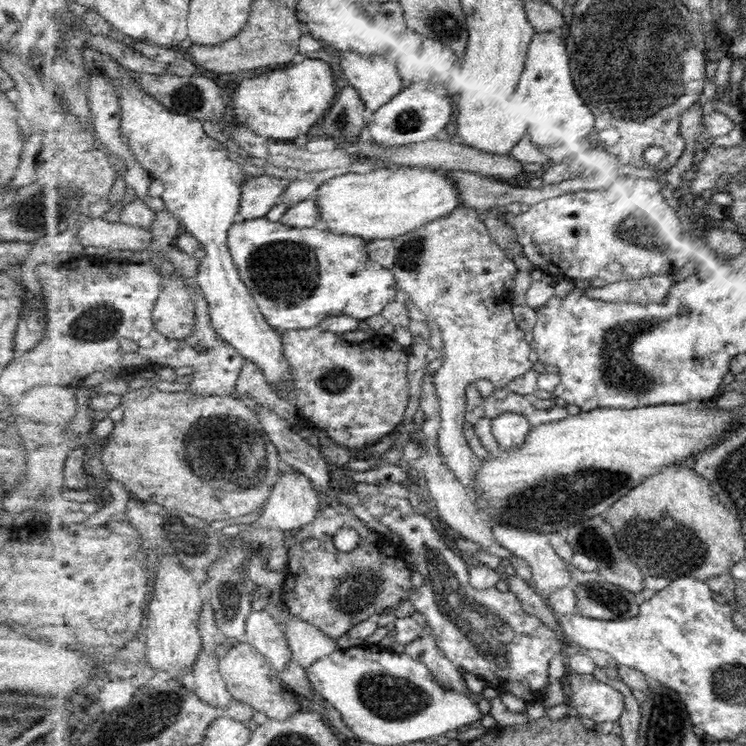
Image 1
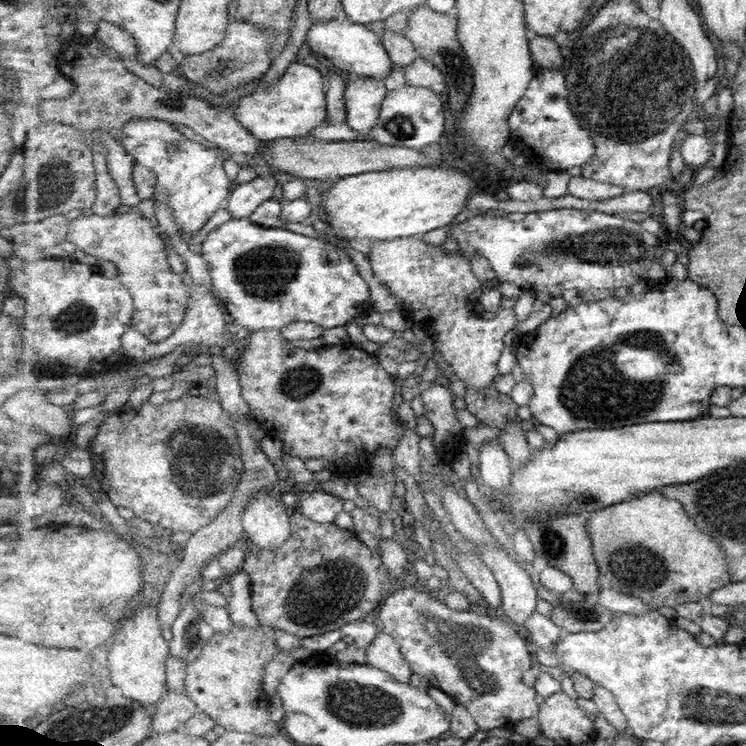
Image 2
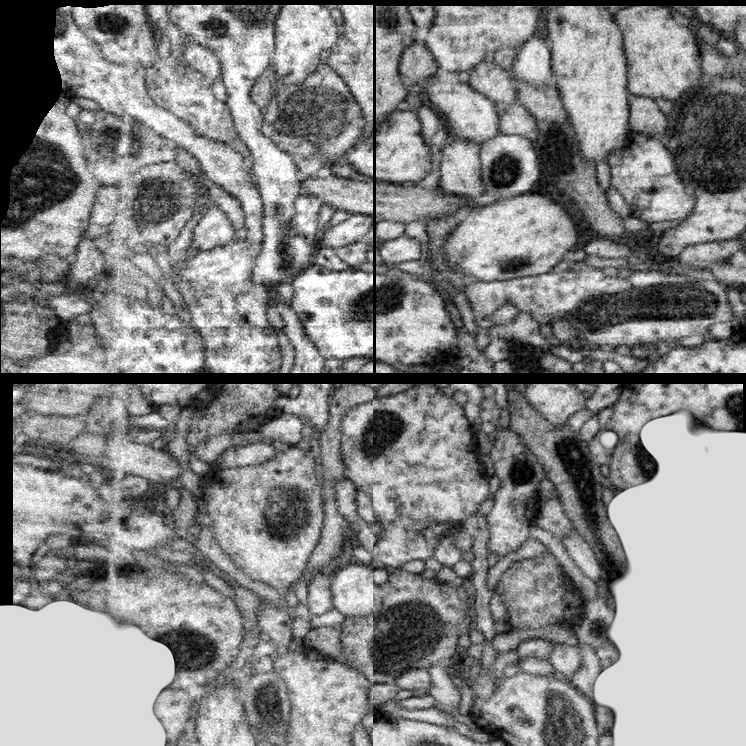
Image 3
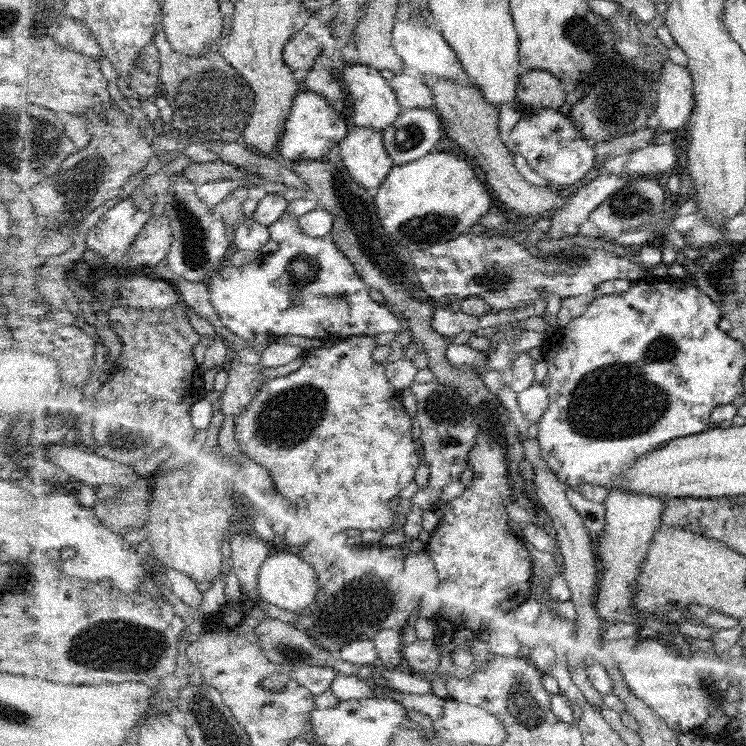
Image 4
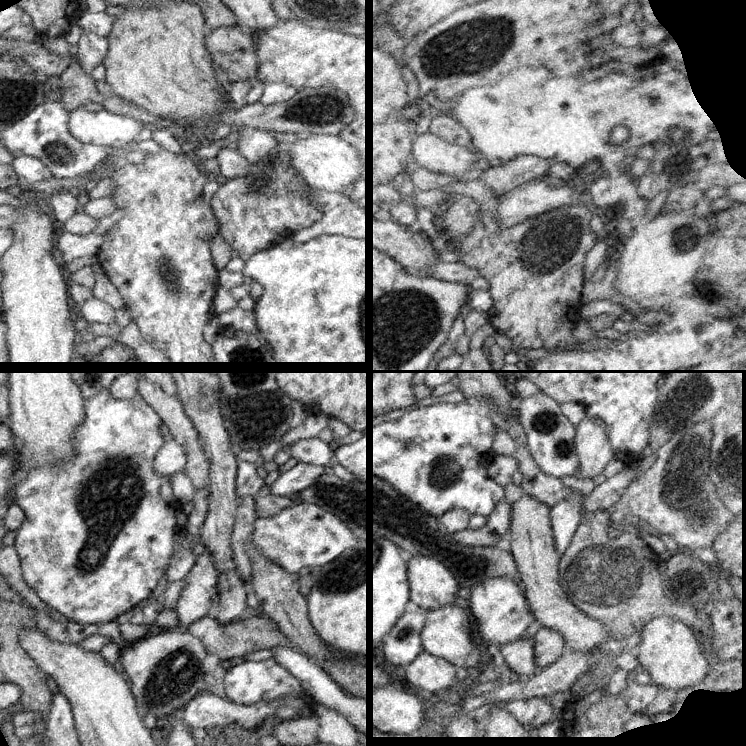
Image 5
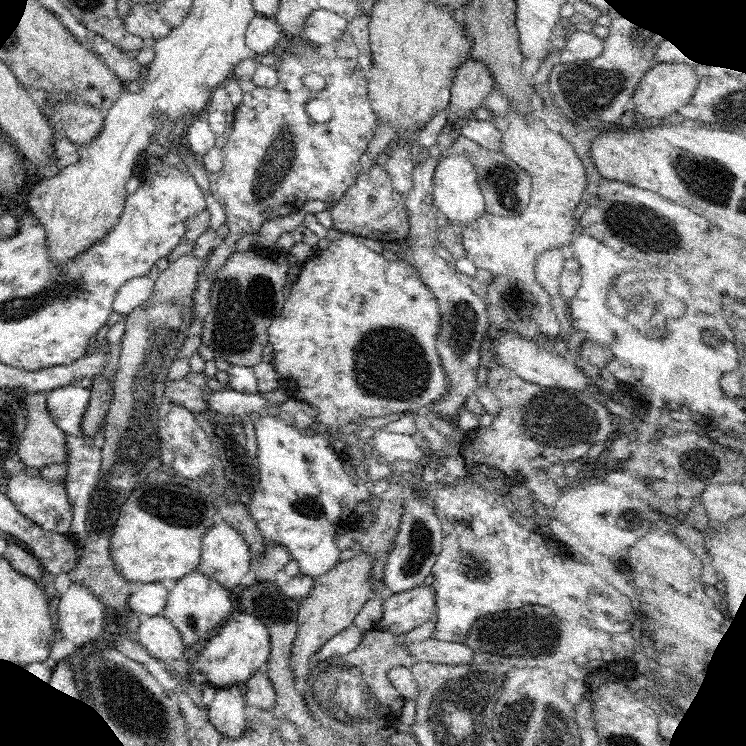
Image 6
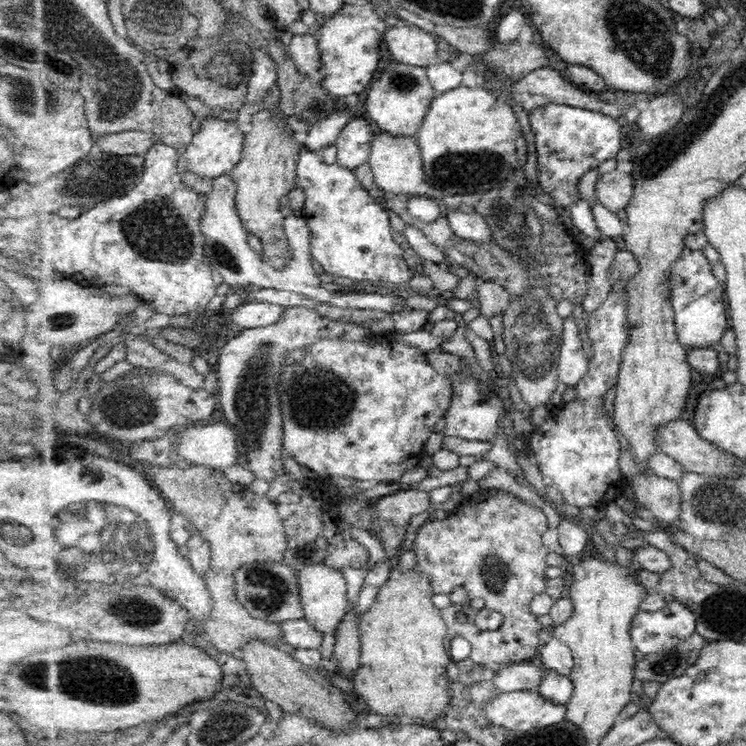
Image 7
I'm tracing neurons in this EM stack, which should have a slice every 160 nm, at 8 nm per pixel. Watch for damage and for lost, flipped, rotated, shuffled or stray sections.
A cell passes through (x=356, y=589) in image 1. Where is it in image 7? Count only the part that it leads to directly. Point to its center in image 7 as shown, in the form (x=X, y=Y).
(x=394, y=512)

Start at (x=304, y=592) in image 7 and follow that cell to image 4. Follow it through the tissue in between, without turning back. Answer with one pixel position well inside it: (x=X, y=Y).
(x=286, y=581)

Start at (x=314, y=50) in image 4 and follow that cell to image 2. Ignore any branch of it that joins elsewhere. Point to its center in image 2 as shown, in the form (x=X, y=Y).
(x=325, y=4)

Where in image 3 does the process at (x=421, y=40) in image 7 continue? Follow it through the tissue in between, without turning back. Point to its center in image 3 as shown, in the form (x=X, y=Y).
(x=518, y=121)

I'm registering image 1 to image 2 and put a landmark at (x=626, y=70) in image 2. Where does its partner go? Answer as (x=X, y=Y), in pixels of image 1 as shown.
(x=629, y=42)

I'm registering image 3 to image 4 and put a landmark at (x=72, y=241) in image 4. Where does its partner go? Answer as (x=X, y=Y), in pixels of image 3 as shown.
(x=165, y=241)

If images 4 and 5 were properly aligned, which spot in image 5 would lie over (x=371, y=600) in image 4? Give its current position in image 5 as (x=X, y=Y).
(x=251, y=191)

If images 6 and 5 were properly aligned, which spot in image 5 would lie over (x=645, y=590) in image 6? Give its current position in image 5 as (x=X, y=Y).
(x=735, y=291)

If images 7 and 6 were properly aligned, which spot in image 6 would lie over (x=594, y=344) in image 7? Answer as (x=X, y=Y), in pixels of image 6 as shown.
(x=110, y=298)

